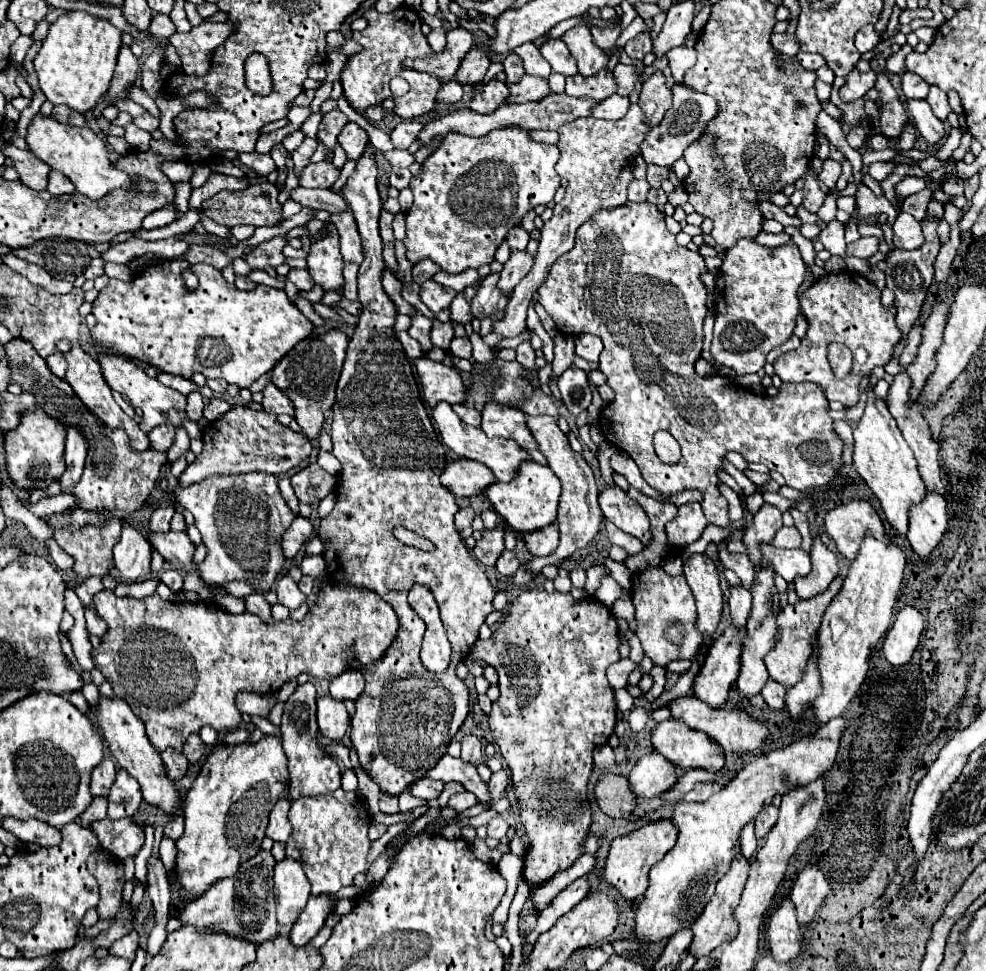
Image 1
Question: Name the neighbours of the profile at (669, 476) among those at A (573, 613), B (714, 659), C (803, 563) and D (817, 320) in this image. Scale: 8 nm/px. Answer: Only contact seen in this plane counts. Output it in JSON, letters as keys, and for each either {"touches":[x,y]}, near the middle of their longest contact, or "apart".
{"A":"apart","B":"apart","C":"apart","D":{"touches":[810,382]}}

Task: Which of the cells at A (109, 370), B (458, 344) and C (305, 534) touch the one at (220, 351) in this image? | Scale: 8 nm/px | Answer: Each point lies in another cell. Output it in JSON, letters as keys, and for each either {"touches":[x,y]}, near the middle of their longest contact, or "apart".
{"A":{"touches":[118,355]},"B":"apart","C":"apart"}

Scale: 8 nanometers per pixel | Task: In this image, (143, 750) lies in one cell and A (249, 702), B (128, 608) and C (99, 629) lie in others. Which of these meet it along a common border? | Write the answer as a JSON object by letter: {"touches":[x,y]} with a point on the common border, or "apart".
{"A":"apart","B":{"touches":[142,722]},"C":"apart"}

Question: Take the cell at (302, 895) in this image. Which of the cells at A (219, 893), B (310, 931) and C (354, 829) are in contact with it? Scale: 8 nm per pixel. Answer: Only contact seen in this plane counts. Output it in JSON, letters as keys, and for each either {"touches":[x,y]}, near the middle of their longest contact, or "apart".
{"A":{"touches":[275,898]},"B":{"touches":[299,914]},"C":{"touches":[304,871]}}

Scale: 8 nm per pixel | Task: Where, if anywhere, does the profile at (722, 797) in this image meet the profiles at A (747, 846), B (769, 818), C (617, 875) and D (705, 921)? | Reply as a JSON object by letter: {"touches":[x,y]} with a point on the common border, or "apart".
{"A":{"touches":[740,835]},"B":{"touches":[761,811]},"C":{"touches":[660,859]},"D":{"touches":[714,890]}}

